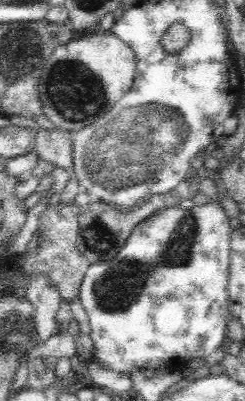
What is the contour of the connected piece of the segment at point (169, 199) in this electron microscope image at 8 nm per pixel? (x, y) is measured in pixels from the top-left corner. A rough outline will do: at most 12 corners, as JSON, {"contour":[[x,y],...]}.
{"contour":[[198,185],[152,195],[136,209],[91,201],[78,217],[76,250],[91,264],[112,259],[133,227],[193,199]]}

